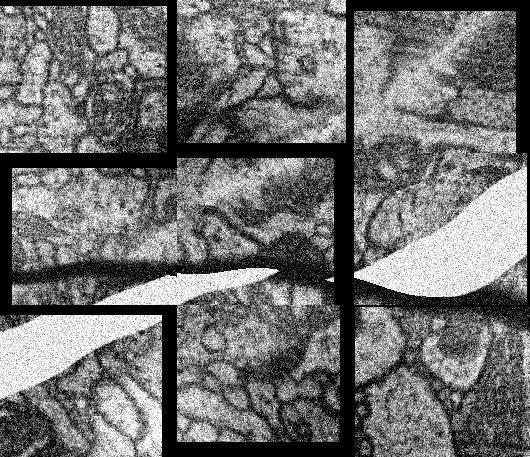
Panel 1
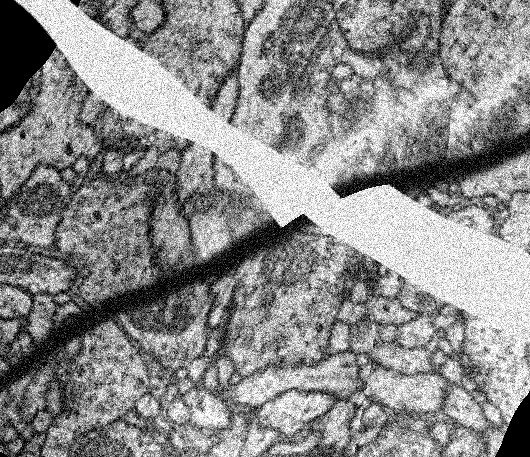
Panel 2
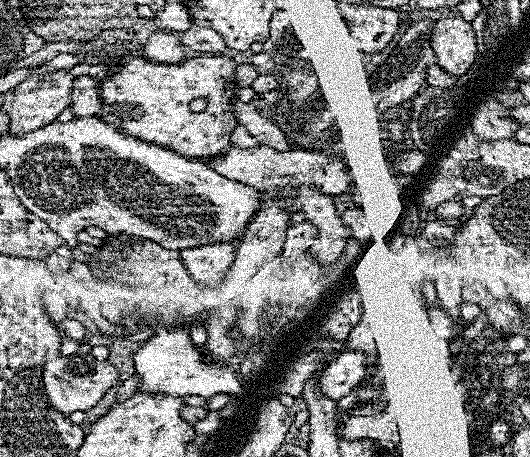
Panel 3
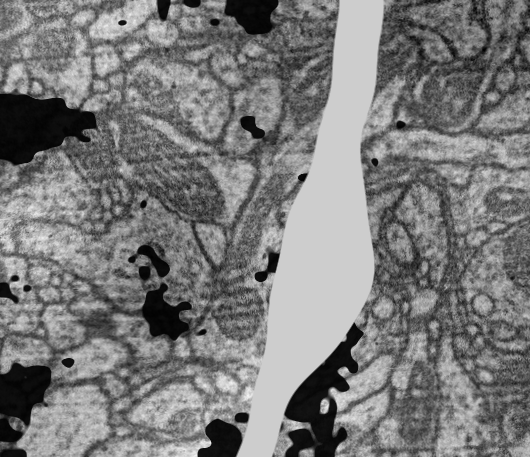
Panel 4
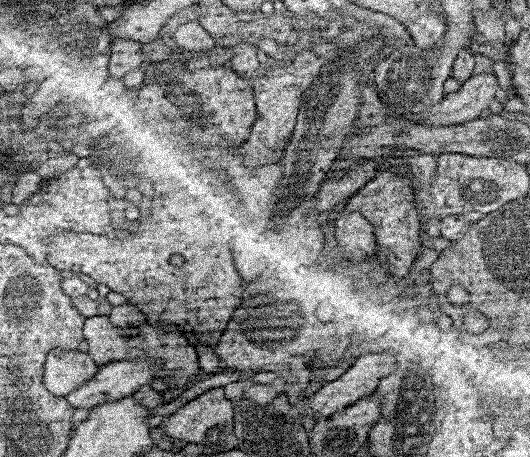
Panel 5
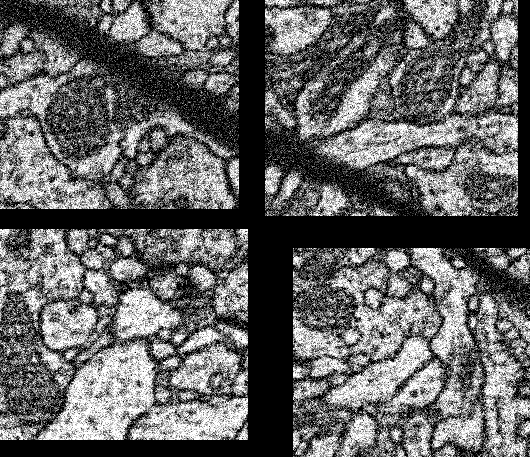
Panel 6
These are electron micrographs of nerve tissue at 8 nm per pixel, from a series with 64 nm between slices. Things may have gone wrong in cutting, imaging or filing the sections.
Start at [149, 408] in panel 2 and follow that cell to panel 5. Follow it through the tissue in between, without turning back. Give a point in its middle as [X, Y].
[455, 228]

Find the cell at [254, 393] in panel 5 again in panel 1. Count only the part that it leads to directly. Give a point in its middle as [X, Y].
[376, 346]

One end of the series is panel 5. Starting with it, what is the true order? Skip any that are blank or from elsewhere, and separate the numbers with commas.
5, 4, 6, 3, 1, 2

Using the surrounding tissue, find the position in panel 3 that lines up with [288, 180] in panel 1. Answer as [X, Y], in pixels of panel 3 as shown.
[176, 195]

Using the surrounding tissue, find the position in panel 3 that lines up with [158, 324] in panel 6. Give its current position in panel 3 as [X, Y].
[182, 388]

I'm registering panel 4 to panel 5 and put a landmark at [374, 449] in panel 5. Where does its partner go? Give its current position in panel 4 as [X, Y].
[377, 445]

